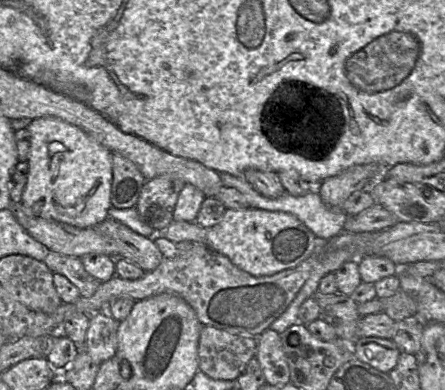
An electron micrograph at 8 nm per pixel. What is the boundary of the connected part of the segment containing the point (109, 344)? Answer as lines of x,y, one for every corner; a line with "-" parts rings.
107,310
90,316
82,348
99,365
116,355
118,323

